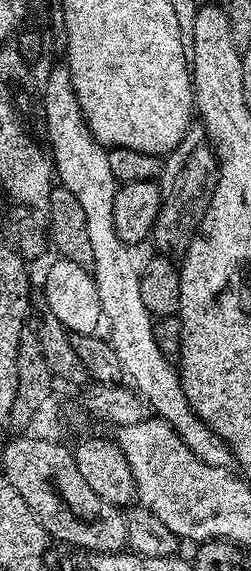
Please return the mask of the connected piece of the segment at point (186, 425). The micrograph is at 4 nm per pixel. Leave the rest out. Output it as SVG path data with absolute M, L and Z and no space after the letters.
M56 64L55 68L49 72L49 79L46 80L45 87L41 92L43 98L43 121L47 124L47 137L51 140L49 153L54 164L54 172L57 174L57 181L60 186L73 195L77 195L77 203L81 203L81 211L85 211L85 227L89 227L89 244L93 246L93 280L95 291L99 294L99 307L105 321L111 324L111 334L109 340L111 346L117 351L117 359L121 363L124 374L129 378L140 398L149 406L150 412L156 417L161 417L168 421L181 435L181 439L201 459L210 465L227 467L232 464L233 458L231 450L226 443L210 427L198 417L189 407L189 399L185 399L183 384L179 378L178 368L173 364L172 358L161 353L154 338L153 318L147 312L145 301L141 299L141 269L135 266L135 257L132 246L124 243L117 235L117 227L113 225L113 199L117 182L113 171L109 168L108 150L89 131L85 123L85 115L81 111L81 103L77 103L77 91L73 91L73 79L66 64Z

